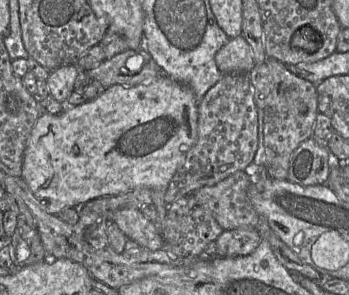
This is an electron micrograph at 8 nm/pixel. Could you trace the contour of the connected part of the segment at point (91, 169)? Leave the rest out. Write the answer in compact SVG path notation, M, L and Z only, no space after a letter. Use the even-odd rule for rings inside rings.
M163 75L155 78L151 82L134 86L124 86L121 84L111 85L95 99L87 100L77 106L66 106L60 114L41 114L32 129L24 152L21 178L27 183L35 197L45 203L48 212L54 215L57 215L68 207L81 207L90 200L124 194L137 188L149 188L152 192L152 204L155 205L161 215L167 215L169 205L165 203L164 197L168 185L175 172L182 165L187 152L197 141L198 102L189 87L173 80L167 75Z

